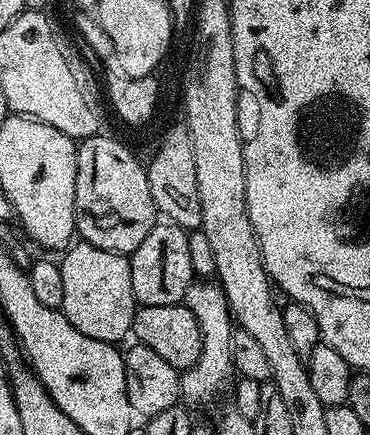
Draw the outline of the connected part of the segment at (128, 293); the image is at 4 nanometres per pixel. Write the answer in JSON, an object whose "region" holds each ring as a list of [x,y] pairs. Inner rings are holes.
{"region":[[[77,241],[60,256],[59,262],[63,273],[63,305],[59,309],[67,321],[71,321],[79,333],[95,341],[120,344],[120,339],[130,334],[132,318],[139,306],[131,289],[129,259],[114,251]]]}

